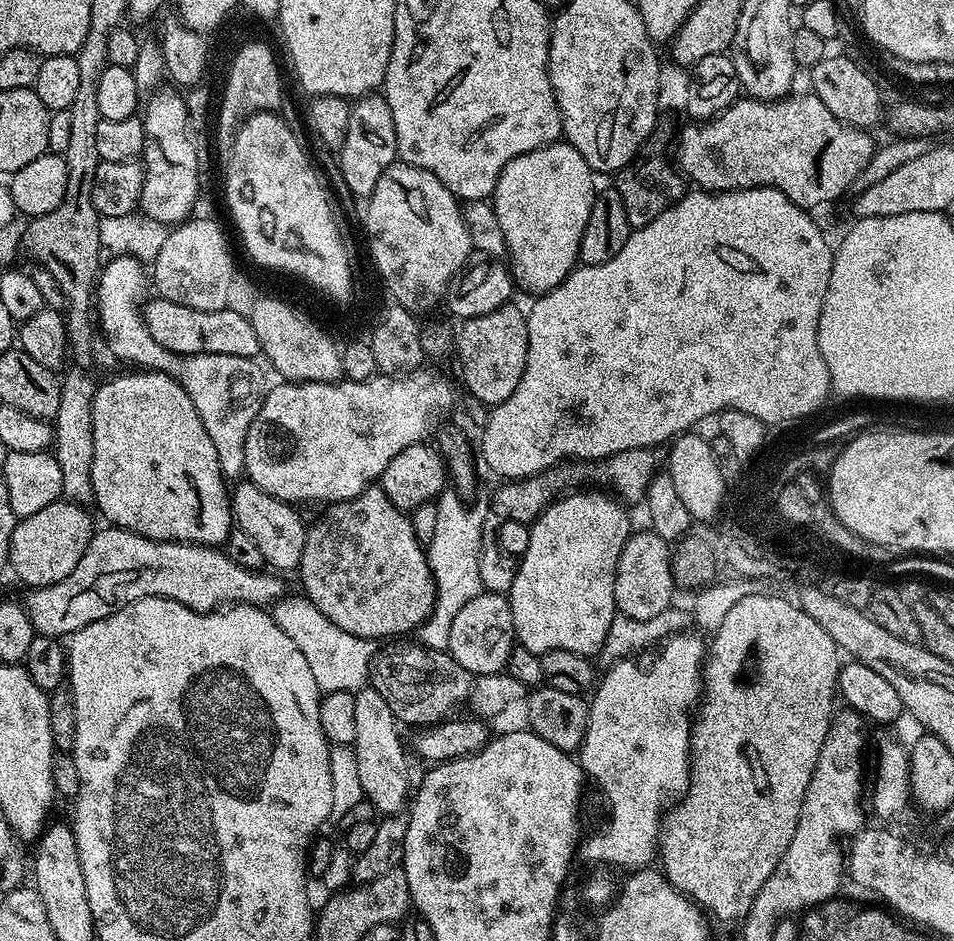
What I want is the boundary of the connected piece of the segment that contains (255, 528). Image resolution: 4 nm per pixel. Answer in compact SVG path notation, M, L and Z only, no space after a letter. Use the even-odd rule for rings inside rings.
M244 478L239 481L230 492L230 507L234 517L234 524L237 529L241 528L246 535L252 539L254 547L260 551L260 556L265 560L267 567L272 570L280 570L276 568L292 568L299 569L300 559L302 558L302 546L306 542L306 520L303 520L298 513L295 512L293 505L286 500L279 500L270 494L266 494L266 490L262 490L258 485L252 483L251 480Z

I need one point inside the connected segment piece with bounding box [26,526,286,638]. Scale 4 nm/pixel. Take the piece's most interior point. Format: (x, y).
(120, 567)

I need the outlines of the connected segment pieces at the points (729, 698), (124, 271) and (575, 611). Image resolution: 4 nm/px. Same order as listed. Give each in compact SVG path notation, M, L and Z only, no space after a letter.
M754 595L742 598L724 616L724 620L711 637L713 640L710 640L710 651L702 665L702 703L695 709L692 737L688 743L690 753L688 789L667 809L660 829L658 856L659 859L664 859L665 869L663 868L663 871L666 873L668 881L679 892L684 893L689 900L696 901L713 921L721 920L724 924L734 923L733 925L735 925L737 922L743 921L745 914L750 910L753 898L758 894L758 890L762 890L766 878L770 878L770 874L778 866L786 846L790 846L790 838L794 834L796 823L800 817L800 807L804 801L806 786L810 786L810 778L814 774L818 754L822 750L825 738L828 737L828 728L832 725L834 715L832 699L835 701L838 696L838 681L842 667L841 653L830 638L830 634L826 634L826 630L822 630L822 626L818 626L818 622L814 622L814 618L810 618L810 614L802 611L791 599L786 599L787 597L784 596L772 595Z
M132 256L111 257L103 265L97 279L96 318L99 331L101 328L111 352L116 357L132 362L134 364L131 365L138 368L159 371L165 348L158 346L145 326L140 303L147 297L148 278L142 268L143 263Z
M572 490L561 495L531 521L529 528L532 529L528 532L524 557L519 557L516 565L516 577L510 593L515 639L531 652L574 650L574 654L595 657L595 652L597 655L603 649L612 620L618 615L614 598L614 578L618 558L630 535L629 509L607 491L580 491L584 490Z

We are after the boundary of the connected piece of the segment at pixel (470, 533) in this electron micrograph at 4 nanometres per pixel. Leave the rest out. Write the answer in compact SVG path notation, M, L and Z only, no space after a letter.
M445 490L440 493L435 501L437 522L433 538L426 544L428 565L436 583L436 601L432 613L424 619L424 623L418 629L418 640L423 647L439 652L447 649L450 642L450 626L457 617L458 610L482 591L478 574L482 520L479 520L463 502L465 501L455 491Z

